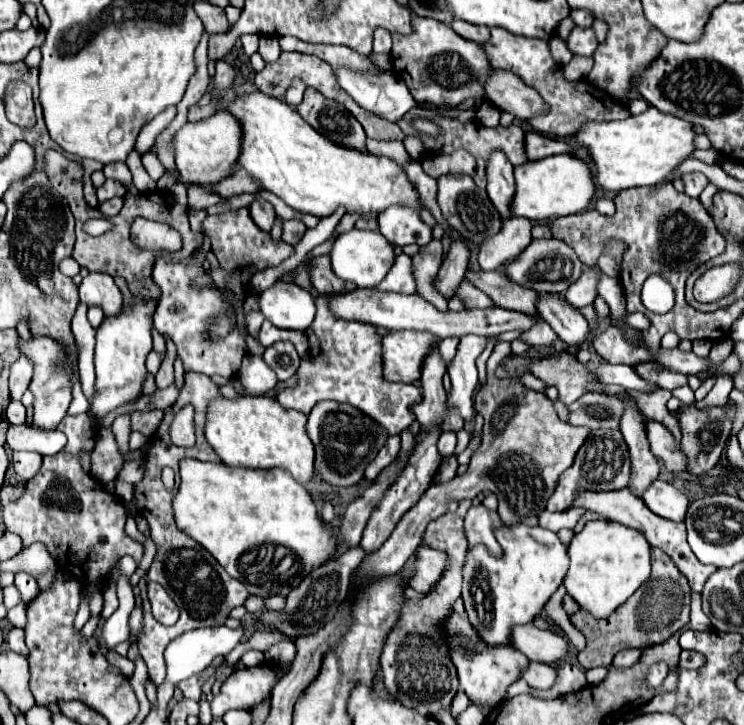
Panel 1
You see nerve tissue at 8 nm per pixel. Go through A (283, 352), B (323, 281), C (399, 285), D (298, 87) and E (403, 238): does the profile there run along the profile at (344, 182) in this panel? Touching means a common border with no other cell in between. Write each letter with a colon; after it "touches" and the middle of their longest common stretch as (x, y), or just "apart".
A: apart
B: apart
C: apart
D: touches (288, 103)
E: touches (411, 208)

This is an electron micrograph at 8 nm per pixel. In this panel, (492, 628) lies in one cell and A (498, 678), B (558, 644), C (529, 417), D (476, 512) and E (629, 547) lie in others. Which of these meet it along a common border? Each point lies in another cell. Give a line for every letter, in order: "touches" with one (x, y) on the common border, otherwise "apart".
A: touches (481, 637)
B: touches (514, 626)
C: touches (519, 523)
D: touches (486, 546)
E: touches (568, 564)

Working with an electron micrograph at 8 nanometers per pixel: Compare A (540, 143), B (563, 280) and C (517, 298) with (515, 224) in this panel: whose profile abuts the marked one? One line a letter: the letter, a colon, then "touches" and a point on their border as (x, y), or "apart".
A: apart
B: touches (517, 255)
C: touches (490, 270)

